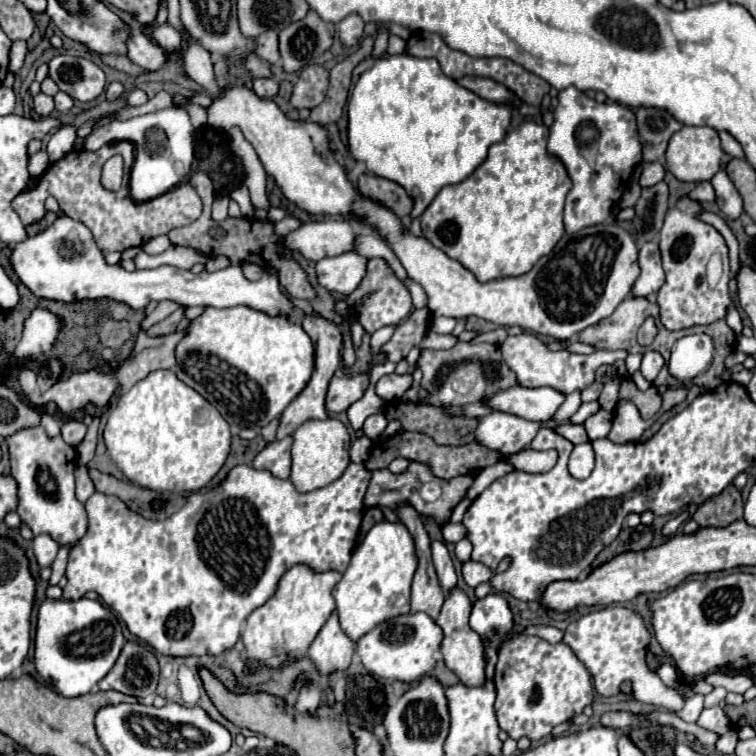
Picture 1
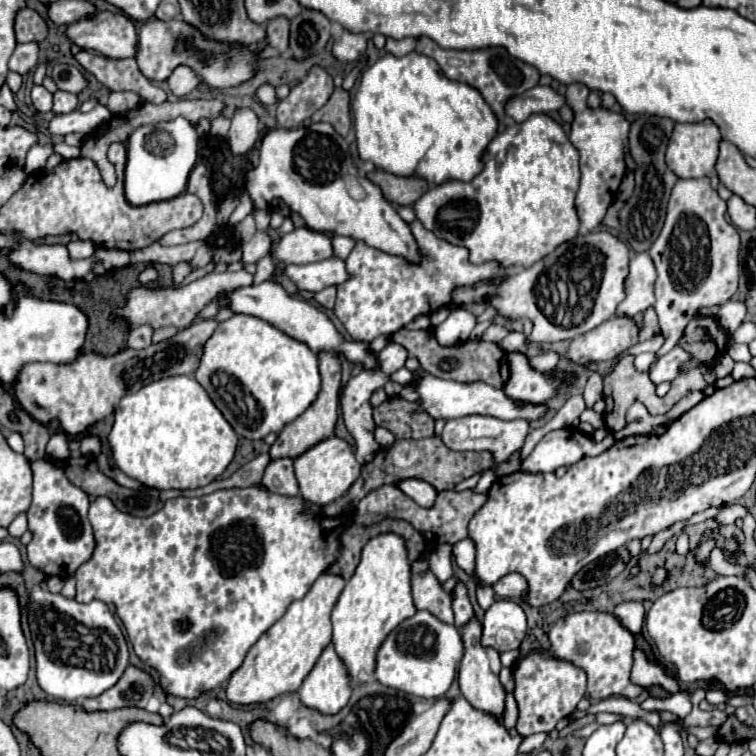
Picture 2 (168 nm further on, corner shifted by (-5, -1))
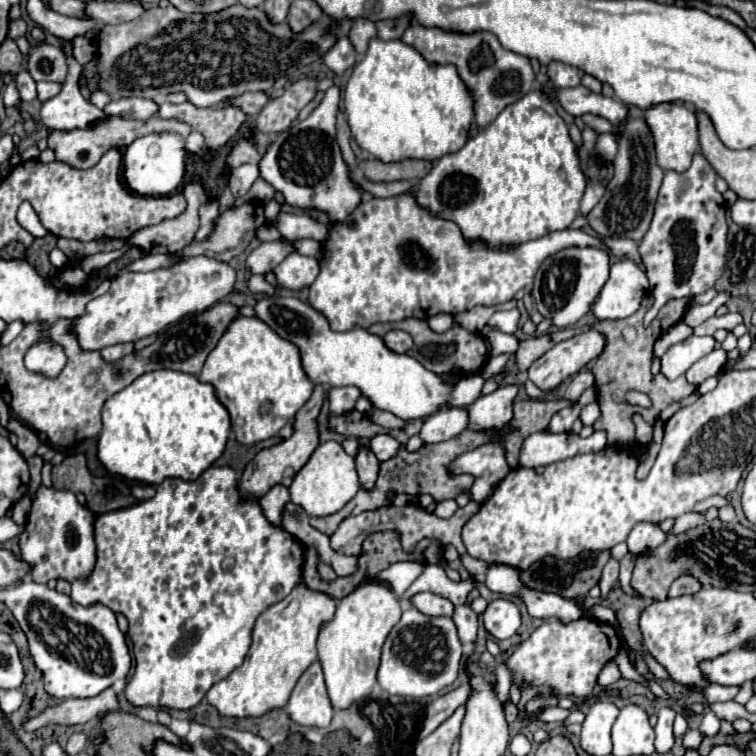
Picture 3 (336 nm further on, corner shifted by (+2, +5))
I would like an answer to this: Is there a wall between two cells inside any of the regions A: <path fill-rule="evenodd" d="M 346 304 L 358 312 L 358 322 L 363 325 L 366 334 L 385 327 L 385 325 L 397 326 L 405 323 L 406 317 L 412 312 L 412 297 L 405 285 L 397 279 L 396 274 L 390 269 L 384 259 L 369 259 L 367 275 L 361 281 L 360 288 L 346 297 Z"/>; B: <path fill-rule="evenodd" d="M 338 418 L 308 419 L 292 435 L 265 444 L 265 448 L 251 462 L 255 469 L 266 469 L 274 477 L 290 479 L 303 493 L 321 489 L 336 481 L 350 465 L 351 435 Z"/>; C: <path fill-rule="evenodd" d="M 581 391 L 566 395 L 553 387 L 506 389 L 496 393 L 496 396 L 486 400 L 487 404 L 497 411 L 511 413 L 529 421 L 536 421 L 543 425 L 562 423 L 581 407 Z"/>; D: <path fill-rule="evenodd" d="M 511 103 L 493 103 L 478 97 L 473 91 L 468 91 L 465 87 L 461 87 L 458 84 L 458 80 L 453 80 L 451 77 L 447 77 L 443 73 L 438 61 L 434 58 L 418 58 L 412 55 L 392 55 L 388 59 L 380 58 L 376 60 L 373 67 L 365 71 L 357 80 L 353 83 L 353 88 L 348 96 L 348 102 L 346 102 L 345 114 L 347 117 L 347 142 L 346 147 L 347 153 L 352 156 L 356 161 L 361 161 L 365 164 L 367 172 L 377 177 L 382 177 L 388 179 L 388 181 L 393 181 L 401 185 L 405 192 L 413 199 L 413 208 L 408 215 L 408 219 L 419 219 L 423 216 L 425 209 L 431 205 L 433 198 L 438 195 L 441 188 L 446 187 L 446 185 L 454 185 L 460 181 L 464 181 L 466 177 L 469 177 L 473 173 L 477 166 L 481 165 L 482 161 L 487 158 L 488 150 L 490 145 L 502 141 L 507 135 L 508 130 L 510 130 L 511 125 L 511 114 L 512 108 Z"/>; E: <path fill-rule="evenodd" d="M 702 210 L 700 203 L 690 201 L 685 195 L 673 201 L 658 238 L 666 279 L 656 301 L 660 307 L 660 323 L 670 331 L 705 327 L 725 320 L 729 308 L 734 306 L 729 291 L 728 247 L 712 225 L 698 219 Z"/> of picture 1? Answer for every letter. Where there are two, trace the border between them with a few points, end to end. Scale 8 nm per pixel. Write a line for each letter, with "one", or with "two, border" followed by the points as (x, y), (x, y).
A: one
B: two, border (292, 435), (290, 449), (291, 466), (288, 478)
C: two, border (565, 396), (552, 415), (553, 421)
D: one
E: one

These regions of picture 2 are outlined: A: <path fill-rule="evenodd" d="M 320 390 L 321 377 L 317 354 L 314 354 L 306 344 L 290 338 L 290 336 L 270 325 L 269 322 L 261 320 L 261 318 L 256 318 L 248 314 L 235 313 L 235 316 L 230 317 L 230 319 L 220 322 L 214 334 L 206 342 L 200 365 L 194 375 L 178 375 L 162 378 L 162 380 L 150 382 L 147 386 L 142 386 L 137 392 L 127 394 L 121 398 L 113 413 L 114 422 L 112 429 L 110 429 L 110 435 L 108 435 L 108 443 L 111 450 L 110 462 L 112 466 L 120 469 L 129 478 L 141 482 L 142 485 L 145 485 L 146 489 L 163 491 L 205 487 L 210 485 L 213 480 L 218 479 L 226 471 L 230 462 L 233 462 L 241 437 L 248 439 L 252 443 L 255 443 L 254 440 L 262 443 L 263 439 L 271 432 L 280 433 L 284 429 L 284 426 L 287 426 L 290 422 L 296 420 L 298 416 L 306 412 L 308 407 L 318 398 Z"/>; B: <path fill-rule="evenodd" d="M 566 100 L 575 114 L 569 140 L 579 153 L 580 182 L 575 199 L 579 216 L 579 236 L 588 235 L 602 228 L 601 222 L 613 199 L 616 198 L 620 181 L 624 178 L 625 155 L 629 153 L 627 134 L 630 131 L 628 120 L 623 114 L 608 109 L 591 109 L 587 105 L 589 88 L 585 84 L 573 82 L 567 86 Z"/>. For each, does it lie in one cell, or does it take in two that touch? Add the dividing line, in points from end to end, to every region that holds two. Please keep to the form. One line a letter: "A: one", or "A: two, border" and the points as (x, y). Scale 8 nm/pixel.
A: two, border (193, 375), (233, 431), (240, 437)
B: one

